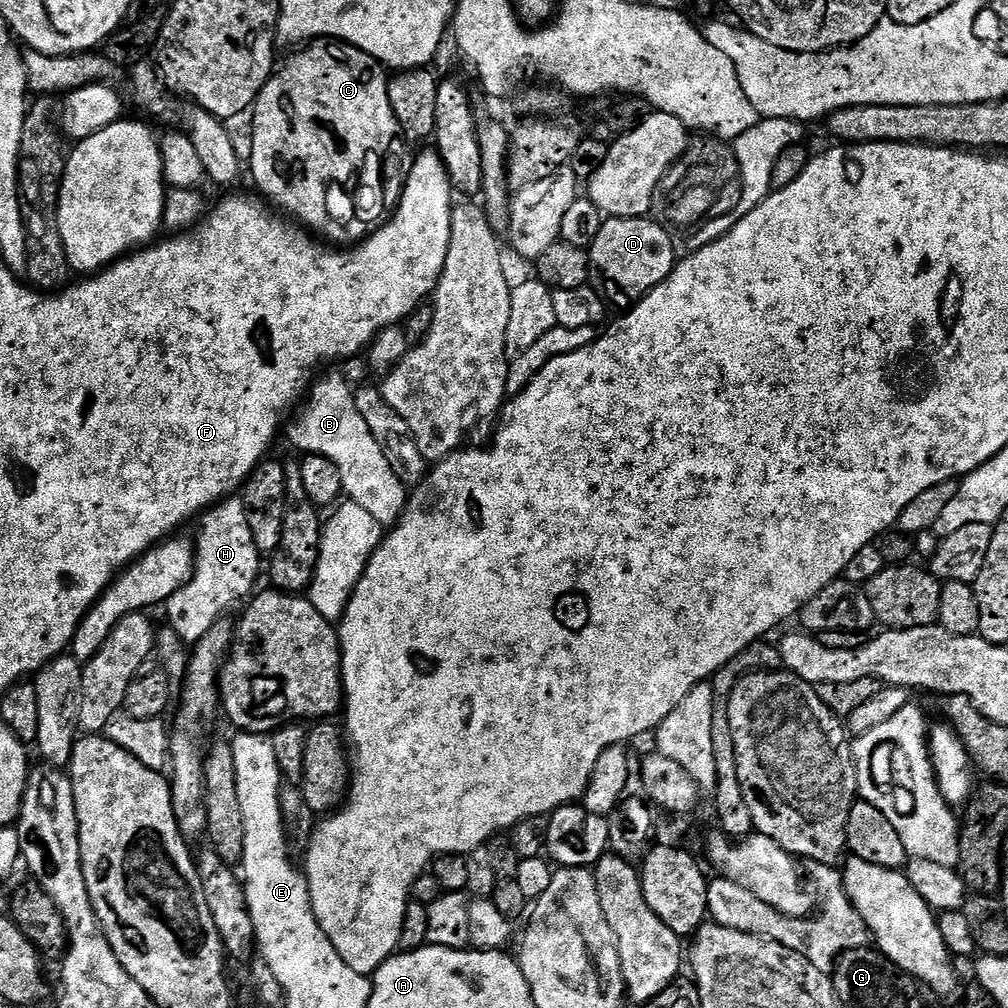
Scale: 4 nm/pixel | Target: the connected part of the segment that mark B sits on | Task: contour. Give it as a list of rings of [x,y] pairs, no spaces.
[[[328,376],[325,380],[319,380],[311,385],[299,409],[300,417],[289,428],[287,425],[286,436],[288,432],[289,442],[300,451],[300,454],[330,458],[330,462],[338,466],[338,474],[342,474],[344,496],[351,503],[362,506],[362,510],[368,511],[374,517],[374,522],[378,522],[381,526],[395,526],[410,503],[409,489],[400,481],[398,474],[390,470],[390,462],[386,462],[386,454],[382,454],[382,446],[378,446],[374,434],[370,434],[370,426],[366,426],[366,418],[362,418],[362,414],[358,411],[354,388],[351,388],[340,376]]]

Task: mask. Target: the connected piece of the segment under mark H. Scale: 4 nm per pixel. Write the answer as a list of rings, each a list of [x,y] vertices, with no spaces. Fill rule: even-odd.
[[[227,497],[210,508],[201,522],[194,542],[196,560],[191,580],[164,603],[167,625],[189,646],[205,637],[226,612],[236,604],[242,604],[253,593],[262,560],[262,554],[254,546],[248,512],[241,497]]]

